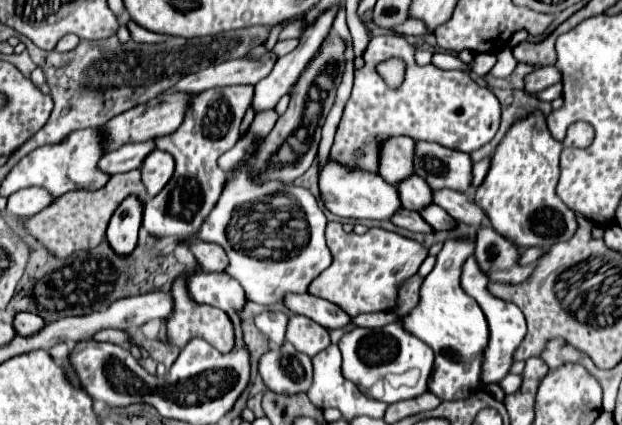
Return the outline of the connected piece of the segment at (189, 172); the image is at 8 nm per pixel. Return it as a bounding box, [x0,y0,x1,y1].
[143,85,253,245]

